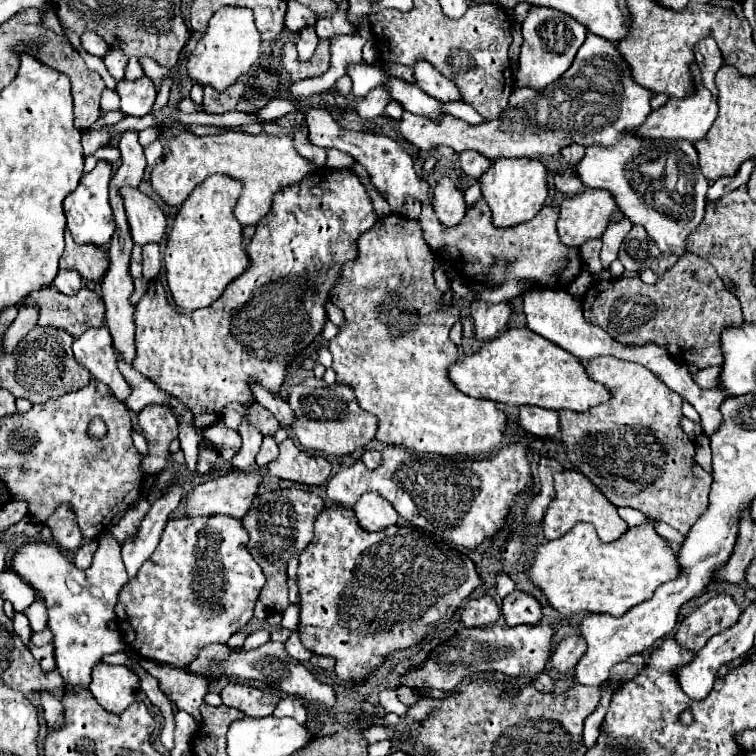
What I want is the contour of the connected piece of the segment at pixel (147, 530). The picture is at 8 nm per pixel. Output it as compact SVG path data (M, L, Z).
M178 481L172 483L172 487L168 491L164 491L164 495L152 503L148 515L144 517L144 521L140 525L138 537L124 543L122 559L124 559L126 573L130 579L138 573L142 563L158 547L158 541L160 541L160 535L168 521L168 515L178 507L182 497L184 497L184 487Z

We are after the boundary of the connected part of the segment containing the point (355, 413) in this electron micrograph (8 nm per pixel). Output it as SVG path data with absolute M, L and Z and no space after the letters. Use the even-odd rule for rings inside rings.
M308 377L292 387L288 393L288 405L296 415L292 431L300 445L308 451L312 449L322 455L348 455L354 449L364 447L376 435L376 417L358 407L352 387L340 383L326 387L322 379Z

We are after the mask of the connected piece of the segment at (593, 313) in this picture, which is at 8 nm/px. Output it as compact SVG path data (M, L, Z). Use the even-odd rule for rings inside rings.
M682 255L678 263L668 269L664 275L658 277L654 285L644 285L640 279L612 279L612 281L594 281L588 293L582 299L584 319L592 325L602 327L612 339L616 339L622 345L646 345L654 343L660 347L666 347L668 353L686 365L696 365L698 369L714 367L722 363L720 353L720 335L724 327L728 325L740 325L744 323L744 315L740 309L738 299L724 287L720 277L716 275L716 269L696 255Z

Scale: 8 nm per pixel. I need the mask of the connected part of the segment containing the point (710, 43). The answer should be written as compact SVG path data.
M704 37L696 49L694 49L694 57L696 57L696 63L702 71L702 81L704 85L716 95L716 85L714 85L714 75L716 71L722 67L724 59L722 59L722 53L716 45L716 41L712 37Z

